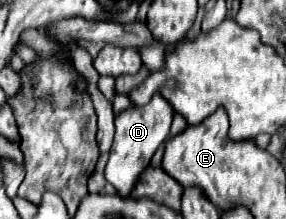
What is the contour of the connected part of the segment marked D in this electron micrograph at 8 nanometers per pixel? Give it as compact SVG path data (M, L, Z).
M155 95L143 107L129 107L115 115L115 139L111 147L111 157L105 167L107 181L117 189L121 197L127 197L133 189L139 173L149 165L157 147L169 137L169 129L173 123L173 107L161 95Z

